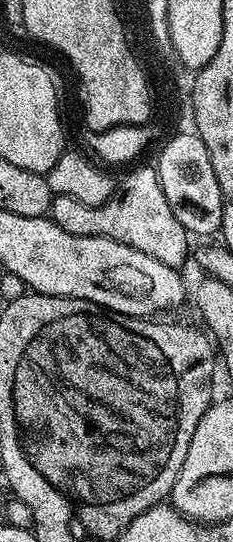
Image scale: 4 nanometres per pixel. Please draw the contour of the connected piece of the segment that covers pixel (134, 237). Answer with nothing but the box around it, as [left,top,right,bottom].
[48,166,191,269]

